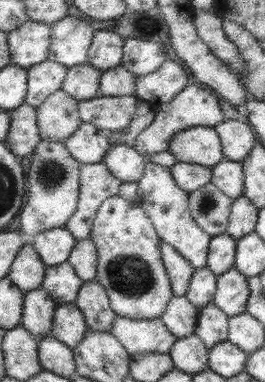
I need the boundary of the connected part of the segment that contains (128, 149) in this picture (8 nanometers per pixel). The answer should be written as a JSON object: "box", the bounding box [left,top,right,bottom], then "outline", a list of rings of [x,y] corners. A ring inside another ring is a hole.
{"box":[103,143,147,182],"outline":[[[124,143],[112,144],[103,161],[111,173],[124,182],[138,182],[143,179],[147,159],[135,147]]]}

